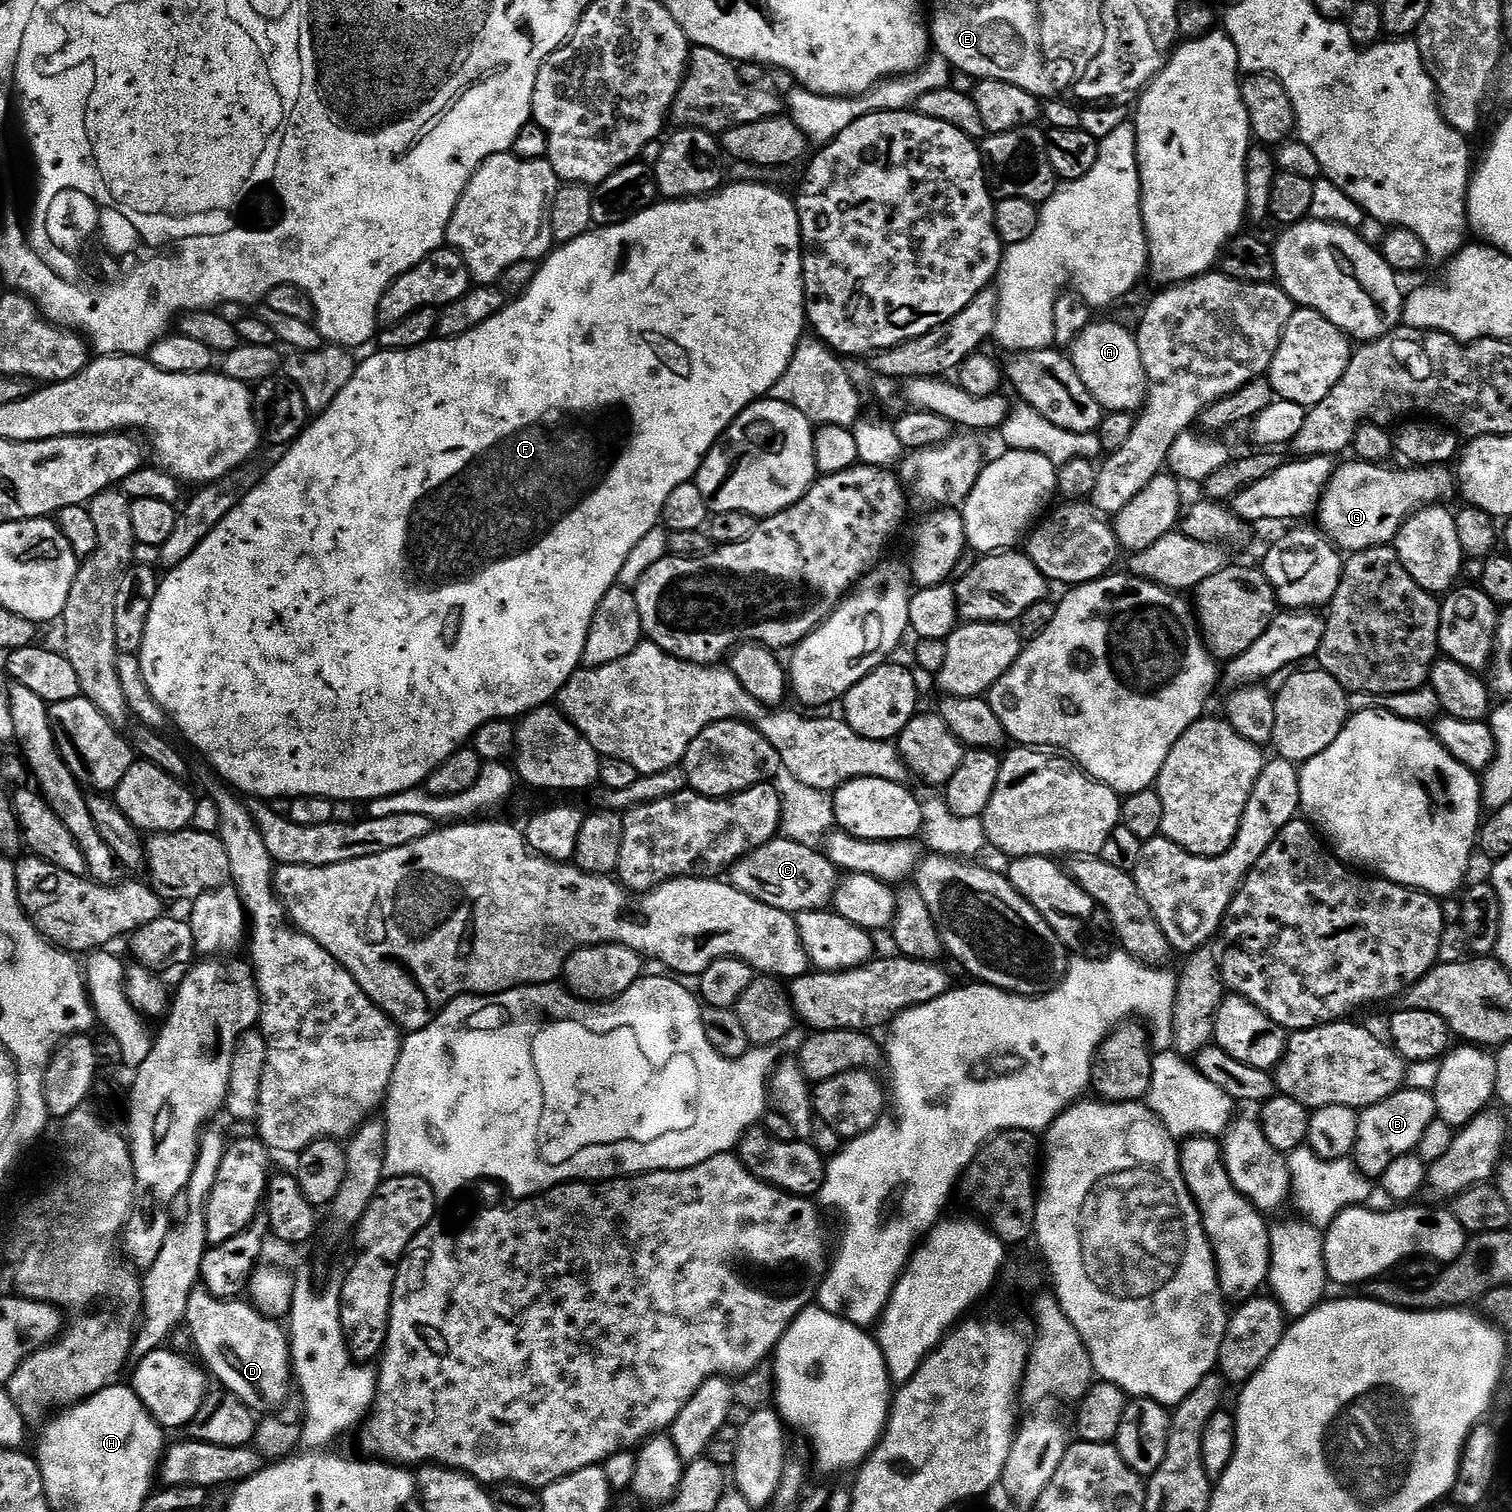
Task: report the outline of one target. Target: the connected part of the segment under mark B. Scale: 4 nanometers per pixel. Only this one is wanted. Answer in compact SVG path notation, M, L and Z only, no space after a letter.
M1404 1090L1381 1104L1363 1109L1357 1122L1357 1138L1354 1149L1354 1163L1361 1176L1367 1178L1383 1177L1385 1170L1405 1154L1415 1153L1426 1126L1437 1119L1433 1097L1427 1091Z

